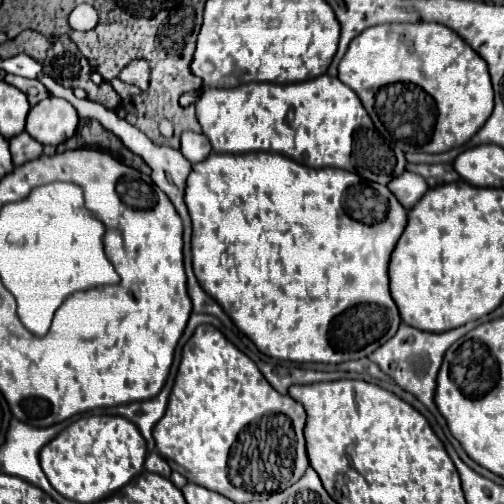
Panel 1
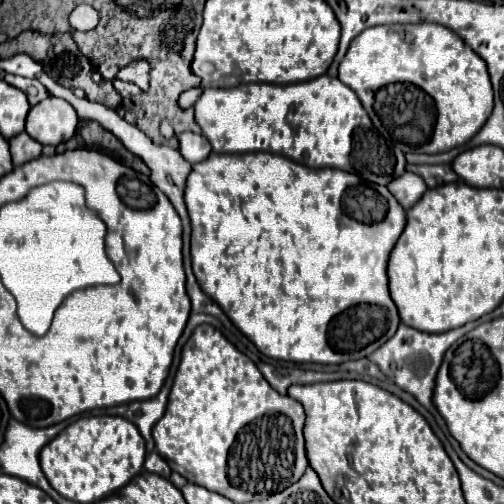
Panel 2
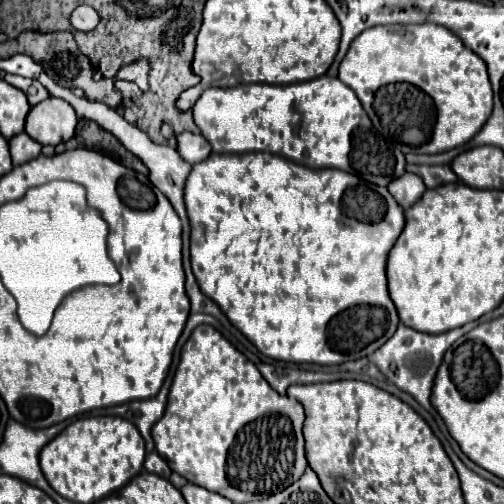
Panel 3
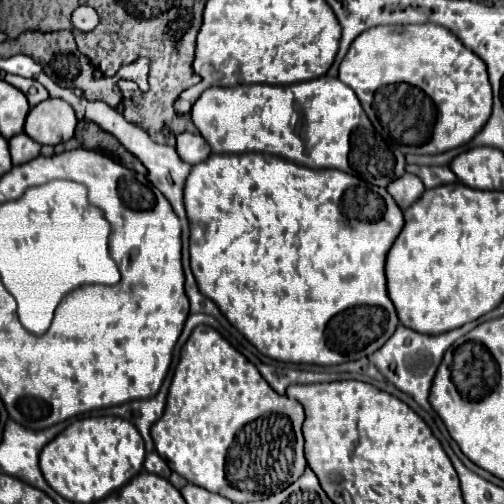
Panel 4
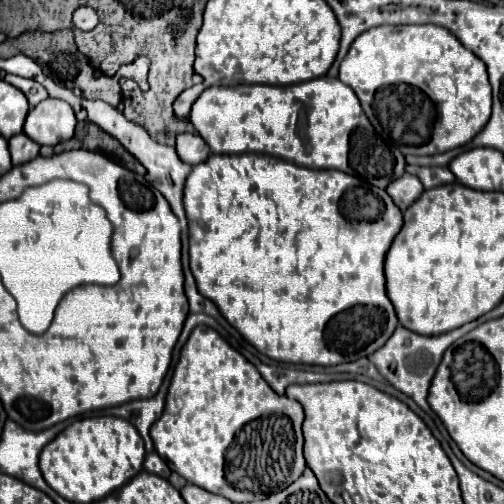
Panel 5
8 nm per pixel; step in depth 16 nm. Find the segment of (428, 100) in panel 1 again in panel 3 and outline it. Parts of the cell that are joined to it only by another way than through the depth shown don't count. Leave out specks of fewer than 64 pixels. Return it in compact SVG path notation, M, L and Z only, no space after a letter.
M438 24L376 26L362 32L352 42L352 48L348 48L338 78L356 92L382 138L398 144L404 154L440 154L464 146L486 124L492 112L492 88L484 60L470 48L464 48L456 34Z

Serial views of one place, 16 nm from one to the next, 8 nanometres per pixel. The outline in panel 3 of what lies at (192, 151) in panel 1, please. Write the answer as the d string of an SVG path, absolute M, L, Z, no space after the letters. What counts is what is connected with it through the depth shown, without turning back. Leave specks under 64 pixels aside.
M182 132L182 134L178 134L178 154L180 154L186 162L198 164L198 162L206 160L210 152L212 152L212 148L210 148L210 144L204 140L204 136L192 134L192 132Z

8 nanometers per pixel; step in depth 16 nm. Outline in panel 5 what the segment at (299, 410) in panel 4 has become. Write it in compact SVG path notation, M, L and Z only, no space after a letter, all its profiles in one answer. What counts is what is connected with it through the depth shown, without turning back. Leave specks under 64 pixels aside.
M196 326L184 346L186 348L182 348L172 374L164 412L150 428L150 436L160 458L164 458L170 468L188 482L224 496L230 502L264 500L266 496L288 488L306 468L306 460L302 456L304 412L300 402L278 396L258 374L254 364L250 364L208 326Z

